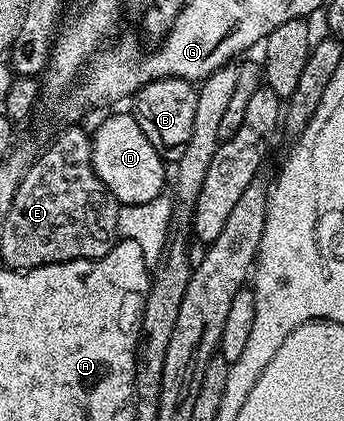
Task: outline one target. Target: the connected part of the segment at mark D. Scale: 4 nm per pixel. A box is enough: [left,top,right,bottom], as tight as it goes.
[90,111,169,205]

